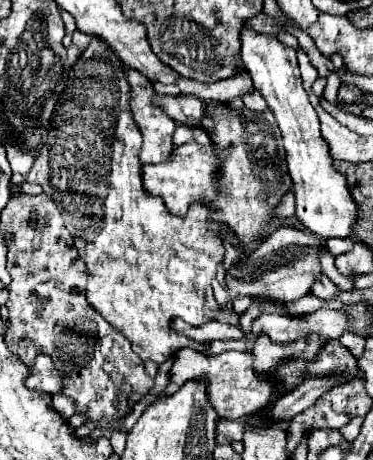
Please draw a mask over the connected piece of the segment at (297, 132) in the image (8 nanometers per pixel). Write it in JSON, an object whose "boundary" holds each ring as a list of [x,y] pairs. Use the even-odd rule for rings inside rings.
{"boundary":[[[243,26],[241,30],[241,60],[261,96],[267,100],[271,112],[277,118],[283,146],[287,152],[287,168],[293,180],[293,190],[297,198],[295,216],[301,224],[319,234],[321,238],[347,238],[353,234],[351,224],[357,220],[357,206],[349,194],[345,176],[333,168],[333,158],[329,158],[329,148],[319,132],[319,118],[309,102],[299,74],[295,50],[283,46],[277,38],[257,34]]]}

